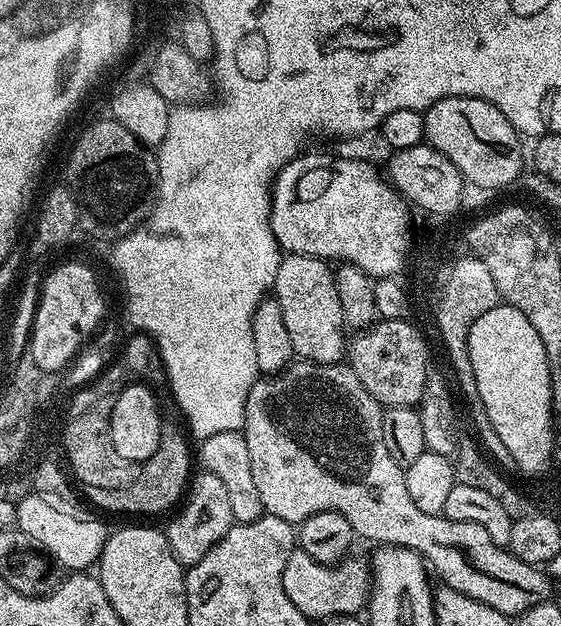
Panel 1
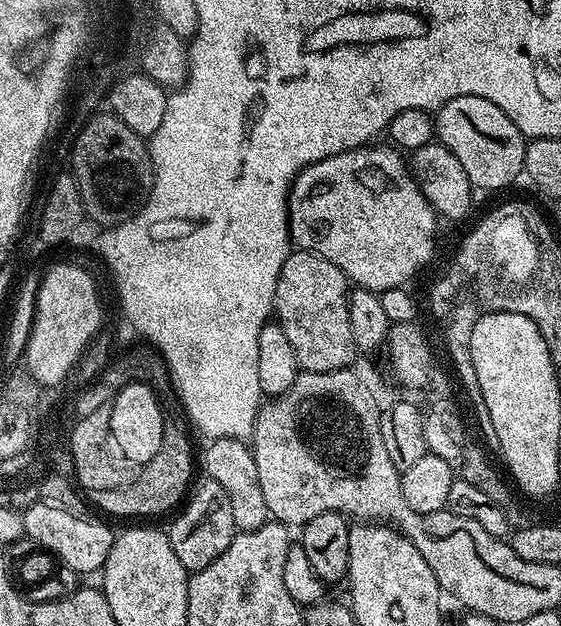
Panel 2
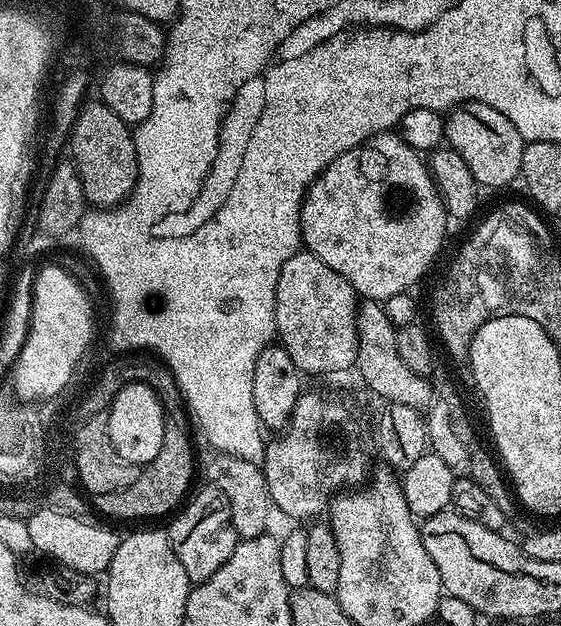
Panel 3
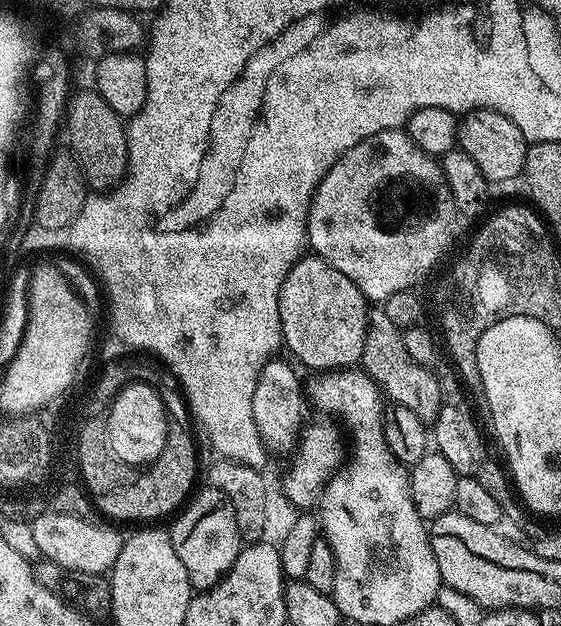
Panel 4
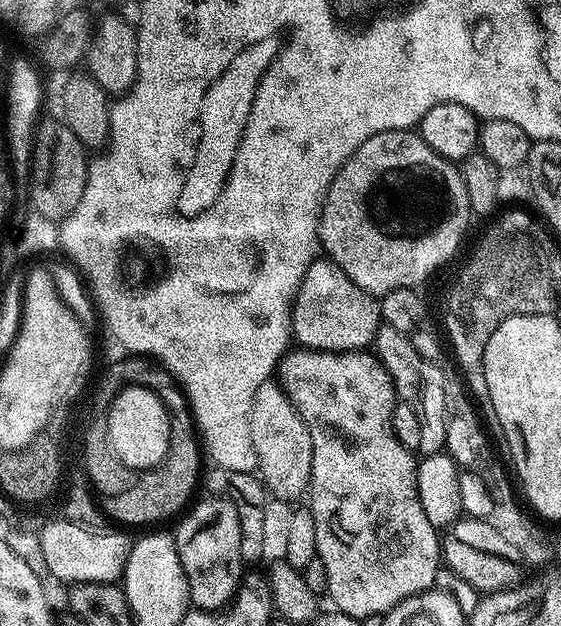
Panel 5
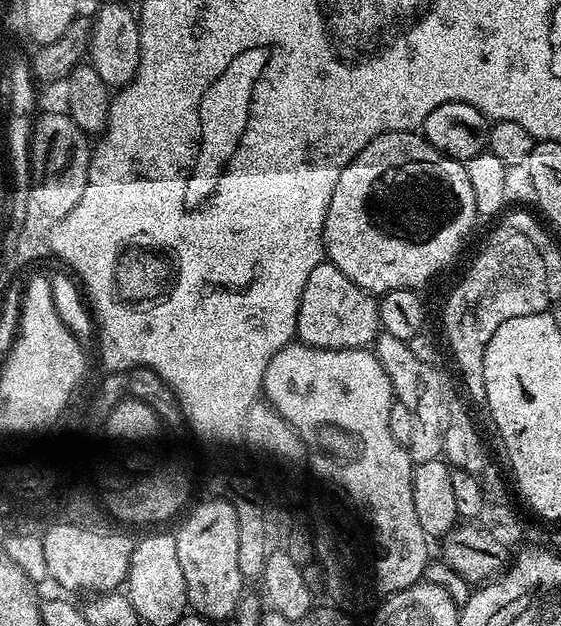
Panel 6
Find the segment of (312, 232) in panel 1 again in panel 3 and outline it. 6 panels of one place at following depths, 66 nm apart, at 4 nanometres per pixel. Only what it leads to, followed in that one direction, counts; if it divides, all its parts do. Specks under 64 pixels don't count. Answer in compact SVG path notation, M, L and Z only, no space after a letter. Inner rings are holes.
M392 130L379 132L377 136L371 136L359 148L351 148L338 158L334 158L334 162L330 162L330 166L326 166L326 170L308 185L308 193L304 195L304 204L300 208L300 235L303 247L307 251L313 252L318 258L322 258L322 262L326 262L326 266L330 266L330 270L338 270L338 274L342 274L342 278L346 278L346 282L350 282L357 297L381 302L390 299L394 294L400 294L400 288L404 288L406 284L410 284L412 280L416 279L416 276L420 275L420 272L424 270L424 265L428 264L428 260L432 259L432 254L436 252L440 237L450 232L448 224L450 225L450 217L444 208L444 199L440 197L440 192L436 188L436 178L432 174L431 167L421 153L411 148L402 137Z

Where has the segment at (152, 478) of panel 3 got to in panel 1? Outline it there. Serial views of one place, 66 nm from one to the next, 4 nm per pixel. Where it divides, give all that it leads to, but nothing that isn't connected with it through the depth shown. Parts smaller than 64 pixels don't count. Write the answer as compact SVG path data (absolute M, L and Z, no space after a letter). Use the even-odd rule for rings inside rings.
M168 423L168 432L160 432L158 450L154 450L152 457L139 465L140 473L128 486L122 489L89 488L86 495L108 512L133 512L136 516L152 516L167 508L175 509L181 503L194 475L194 452L188 449L189 437L182 428L180 433L180 428L179 423Z

